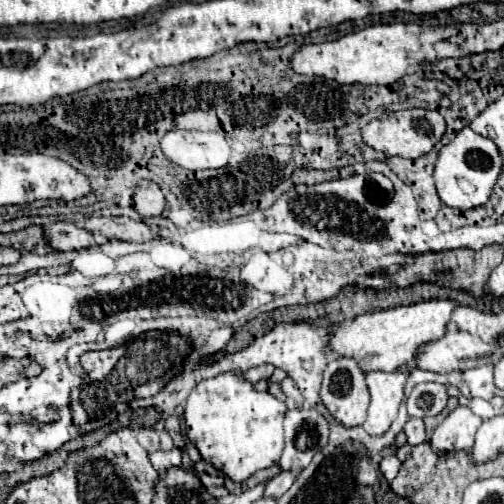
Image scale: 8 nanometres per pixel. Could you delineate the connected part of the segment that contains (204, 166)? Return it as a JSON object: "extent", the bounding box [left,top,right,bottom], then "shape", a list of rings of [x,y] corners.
{"extent":[161,130,229,170],"shape":[[[171,130],[161,140],[163,154],[187,170],[213,170],[229,162],[229,144],[221,134]]]}

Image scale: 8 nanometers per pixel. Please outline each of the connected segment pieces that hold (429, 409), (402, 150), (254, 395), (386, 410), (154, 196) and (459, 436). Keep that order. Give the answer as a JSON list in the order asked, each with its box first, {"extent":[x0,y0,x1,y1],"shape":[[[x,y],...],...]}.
[{"extent":[407,384,447,418],"shape":[[[419,384],[407,398],[407,412],[413,418],[437,416],[447,406],[447,398],[443,384]]]},{"extent":[363,108,445,158],"shape":[[[411,108],[411,110],[401,110],[401,112],[389,112],[369,122],[363,128],[363,142],[379,152],[385,152],[385,156],[421,158],[433,150],[433,146],[443,138],[443,134],[445,134],[445,118],[439,112]]]},{"extent":[185,372,287,482],"shape":[[[227,372],[197,384],[185,404],[185,424],[191,444],[197,446],[201,458],[211,462],[215,468],[223,470],[233,482],[245,482],[251,474],[263,468],[271,468],[279,462],[283,450],[283,416],[287,412],[285,402],[273,398],[269,392],[257,392],[251,382],[241,374]]]},{"extent":[363,372,405,436],"shape":[[[371,372],[367,374],[367,388],[371,394],[371,404],[367,420],[363,424],[365,432],[371,436],[383,436],[391,422],[397,418],[399,404],[403,400],[405,372]]]},{"extent":[133,182,165,218],"shape":[[[141,182],[135,188],[133,200],[135,200],[135,210],[143,218],[159,216],[165,210],[165,196],[155,182]]]},{"extent":[429,406,481,452],"shape":[[[457,406],[433,432],[429,444],[433,452],[457,452],[469,450],[475,440],[475,432],[481,426],[481,418],[475,416],[467,406]]]}]

